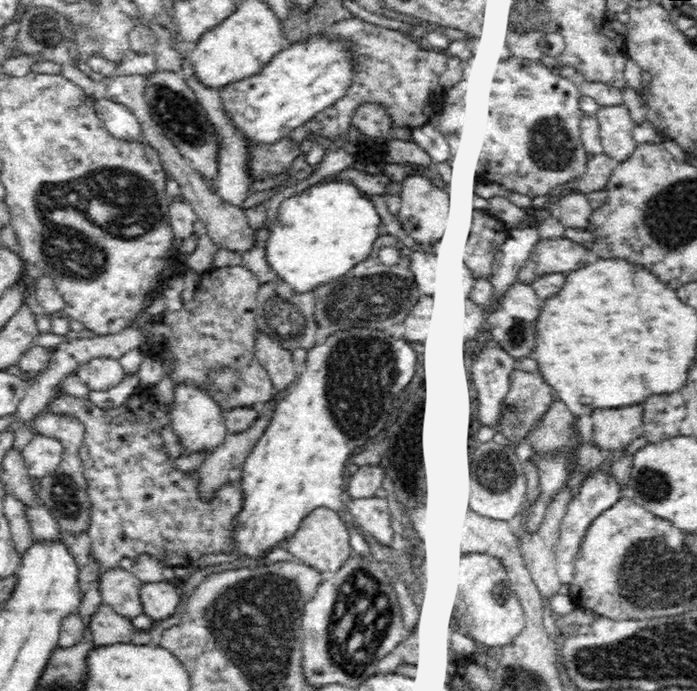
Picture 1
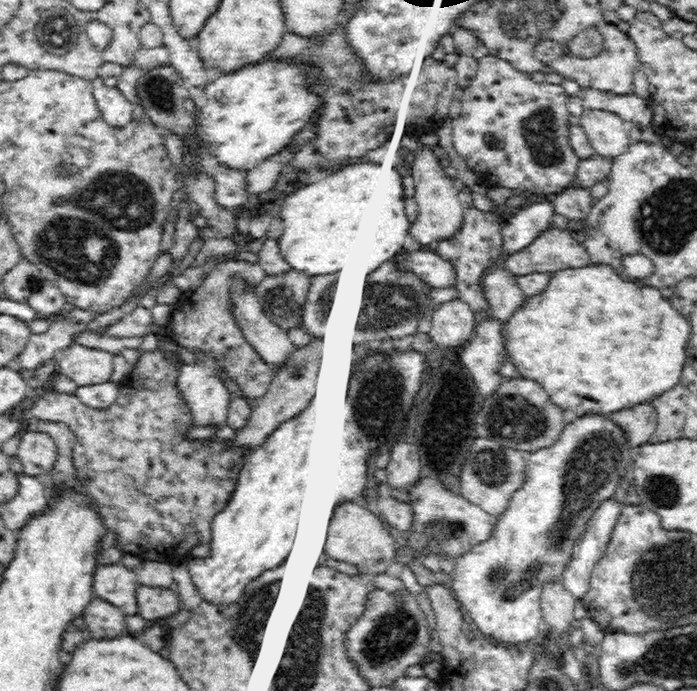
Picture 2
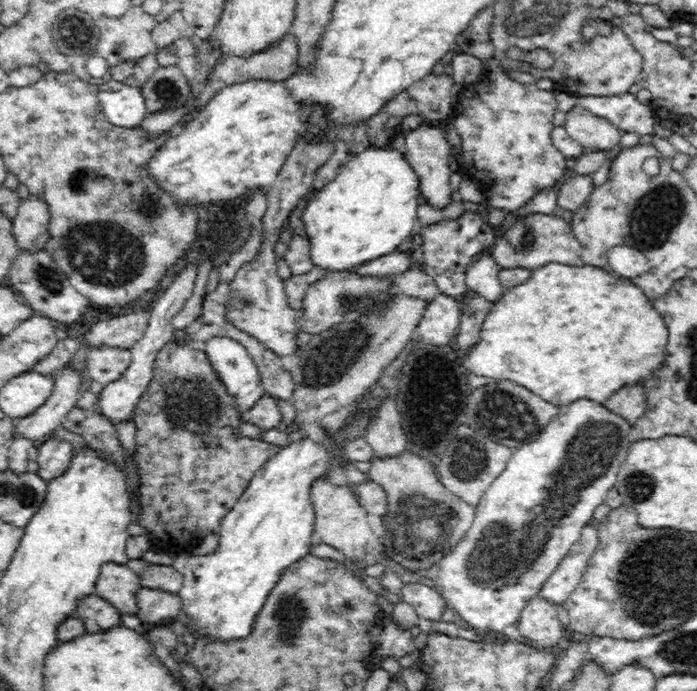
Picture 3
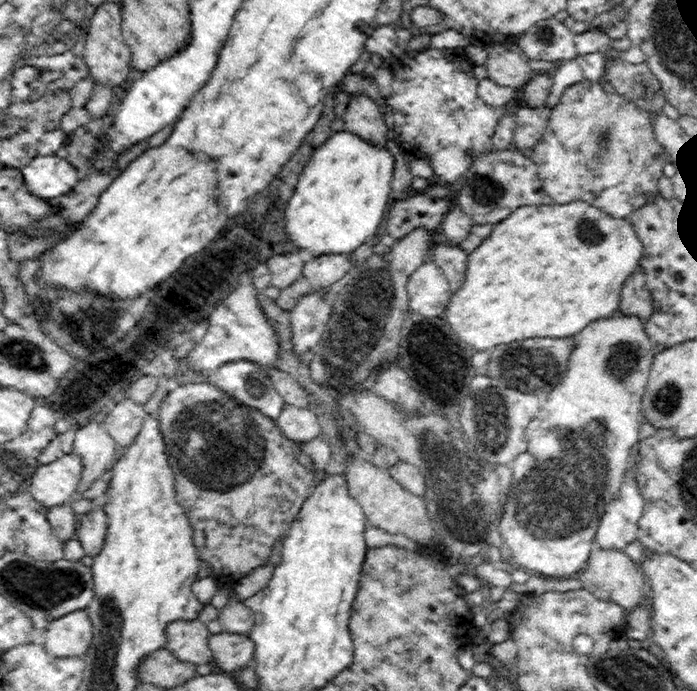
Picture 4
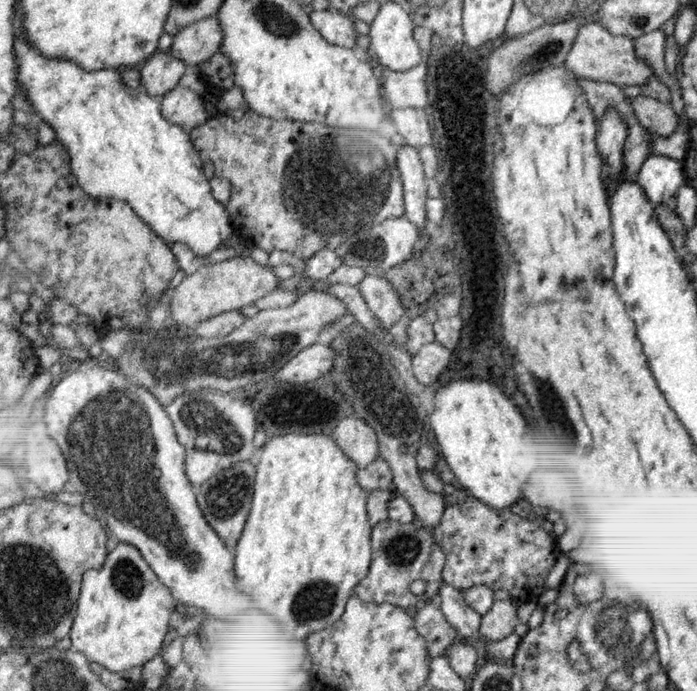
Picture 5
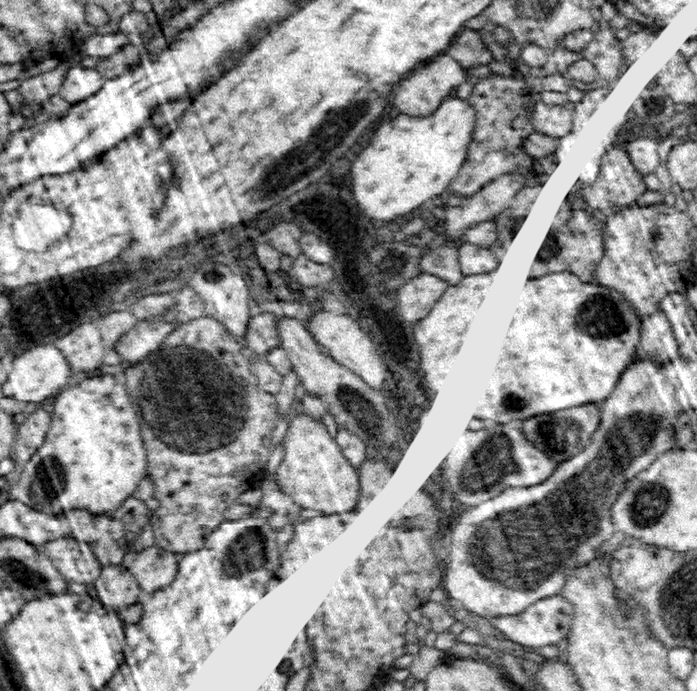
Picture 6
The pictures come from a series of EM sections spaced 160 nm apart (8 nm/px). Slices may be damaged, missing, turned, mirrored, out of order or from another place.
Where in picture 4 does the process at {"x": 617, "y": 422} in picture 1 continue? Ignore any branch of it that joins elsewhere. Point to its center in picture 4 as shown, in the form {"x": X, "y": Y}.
{"x": 635, "y": 297}

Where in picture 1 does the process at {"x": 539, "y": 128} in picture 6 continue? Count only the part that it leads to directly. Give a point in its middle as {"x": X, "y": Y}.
{"x": 616, "y": 127}

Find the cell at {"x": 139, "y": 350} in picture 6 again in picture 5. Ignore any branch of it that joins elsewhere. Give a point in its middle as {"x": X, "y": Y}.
{"x": 407, "y": 160}

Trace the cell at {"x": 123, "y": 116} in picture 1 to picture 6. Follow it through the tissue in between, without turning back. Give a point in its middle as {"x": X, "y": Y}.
{"x": 81, "y": 82}

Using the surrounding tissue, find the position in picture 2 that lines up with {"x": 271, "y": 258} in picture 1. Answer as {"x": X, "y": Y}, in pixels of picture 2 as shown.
{"x": 270, "y": 256}

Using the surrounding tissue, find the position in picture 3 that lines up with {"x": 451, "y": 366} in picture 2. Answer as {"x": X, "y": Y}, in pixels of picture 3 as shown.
{"x": 440, "y": 363}

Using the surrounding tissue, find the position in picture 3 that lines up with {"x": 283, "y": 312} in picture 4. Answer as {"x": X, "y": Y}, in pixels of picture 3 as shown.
{"x": 295, "y": 295}

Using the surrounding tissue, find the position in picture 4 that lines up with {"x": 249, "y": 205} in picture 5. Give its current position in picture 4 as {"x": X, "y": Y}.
{"x": 285, "y": 506}

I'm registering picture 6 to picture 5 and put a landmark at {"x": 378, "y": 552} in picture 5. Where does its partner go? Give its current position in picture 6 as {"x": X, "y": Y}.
{"x": 548, "y": 266}

